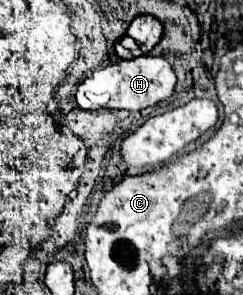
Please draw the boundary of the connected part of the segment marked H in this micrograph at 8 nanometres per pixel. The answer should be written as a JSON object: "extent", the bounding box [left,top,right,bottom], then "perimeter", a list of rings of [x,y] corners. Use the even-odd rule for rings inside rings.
{"extent":[75,56,176,110],"perimeter":[[[140,56],[132,60],[120,60],[116,64],[94,71],[77,88],[75,100],[84,110],[111,108],[114,110],[144,110],[156,106],[172,96],[176,86],[176,74],[166,58],[160,56]]]}

